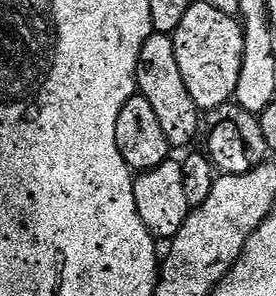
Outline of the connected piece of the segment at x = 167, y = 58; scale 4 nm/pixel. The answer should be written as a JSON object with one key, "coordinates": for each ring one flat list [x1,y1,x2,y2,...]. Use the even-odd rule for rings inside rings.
{"coordinates":[[152,33,144,41,138,62,137,94,143,95,152,104,152,110,156,112,156,117,164,128,164,137,168,137,171,148,189,148,189,143,197,135,199,138,204,119,196,101,192,101,192,93,188,93,188,85,184,85,184,76,180,74,180,64,176,62,176,49,171,36]]}

